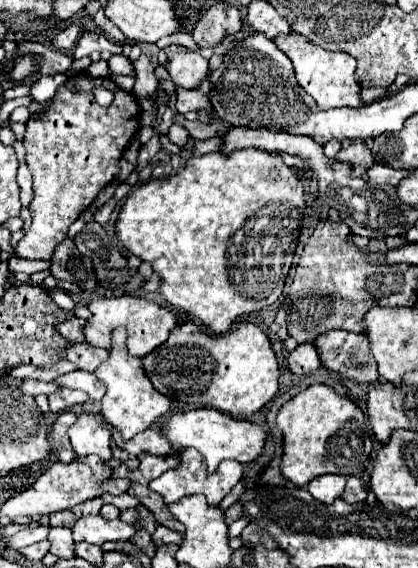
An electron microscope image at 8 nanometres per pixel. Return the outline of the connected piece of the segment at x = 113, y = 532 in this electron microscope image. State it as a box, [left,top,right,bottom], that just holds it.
[72,516,136,546]

